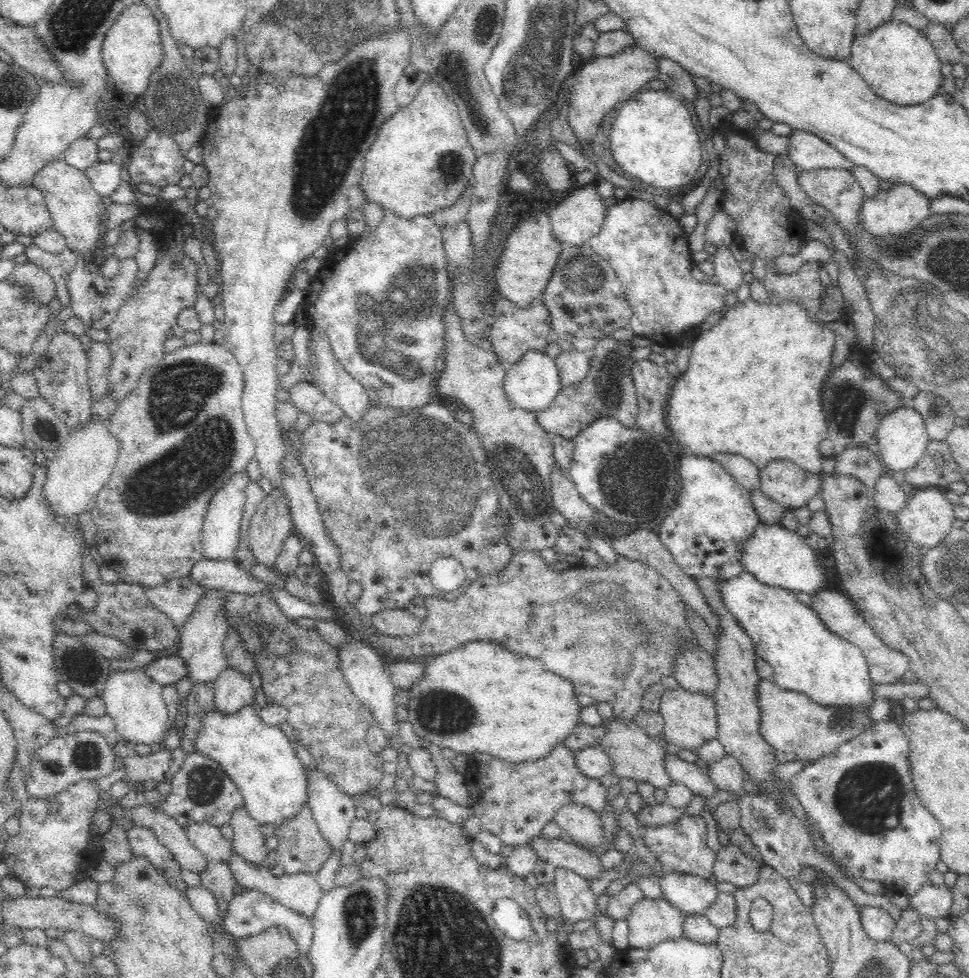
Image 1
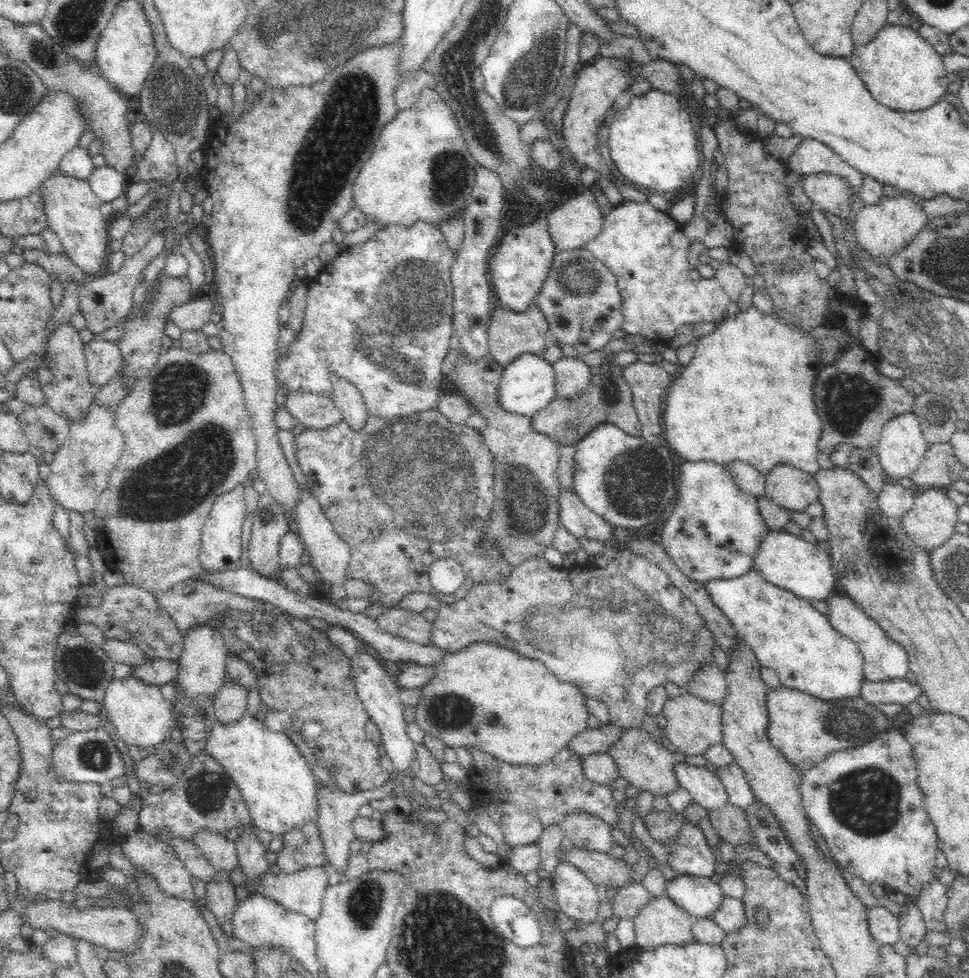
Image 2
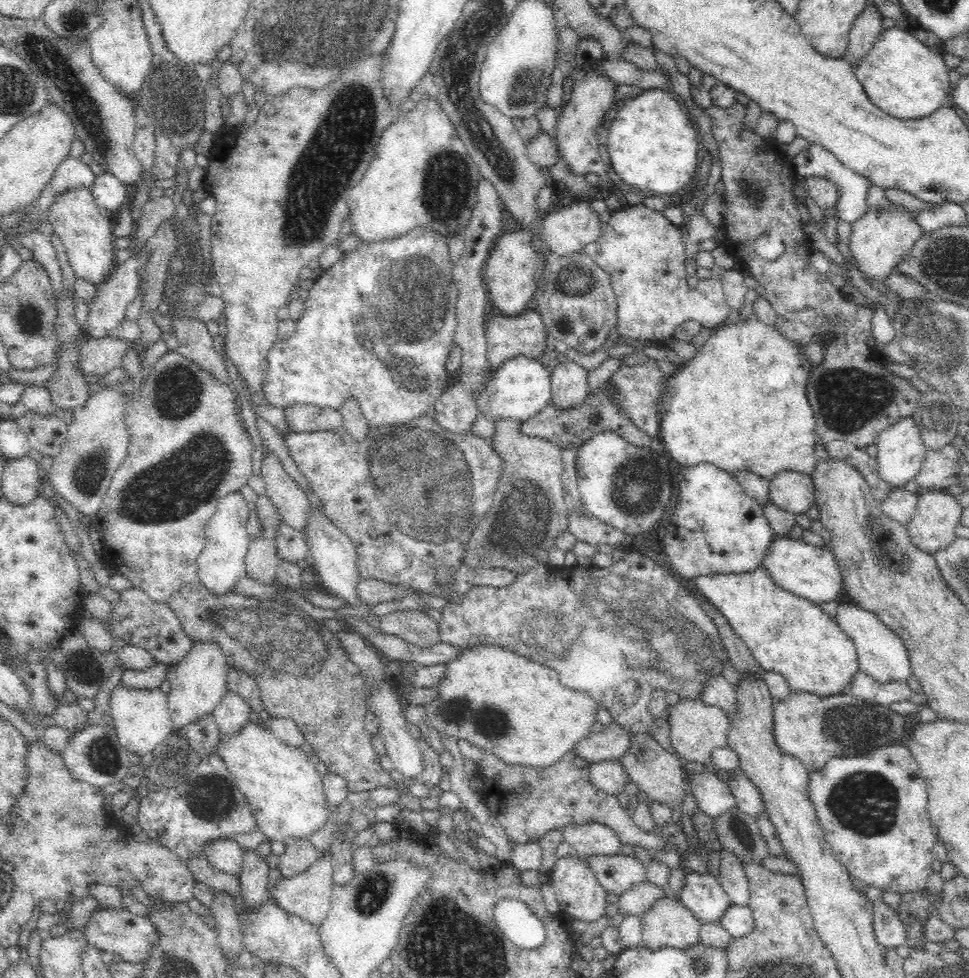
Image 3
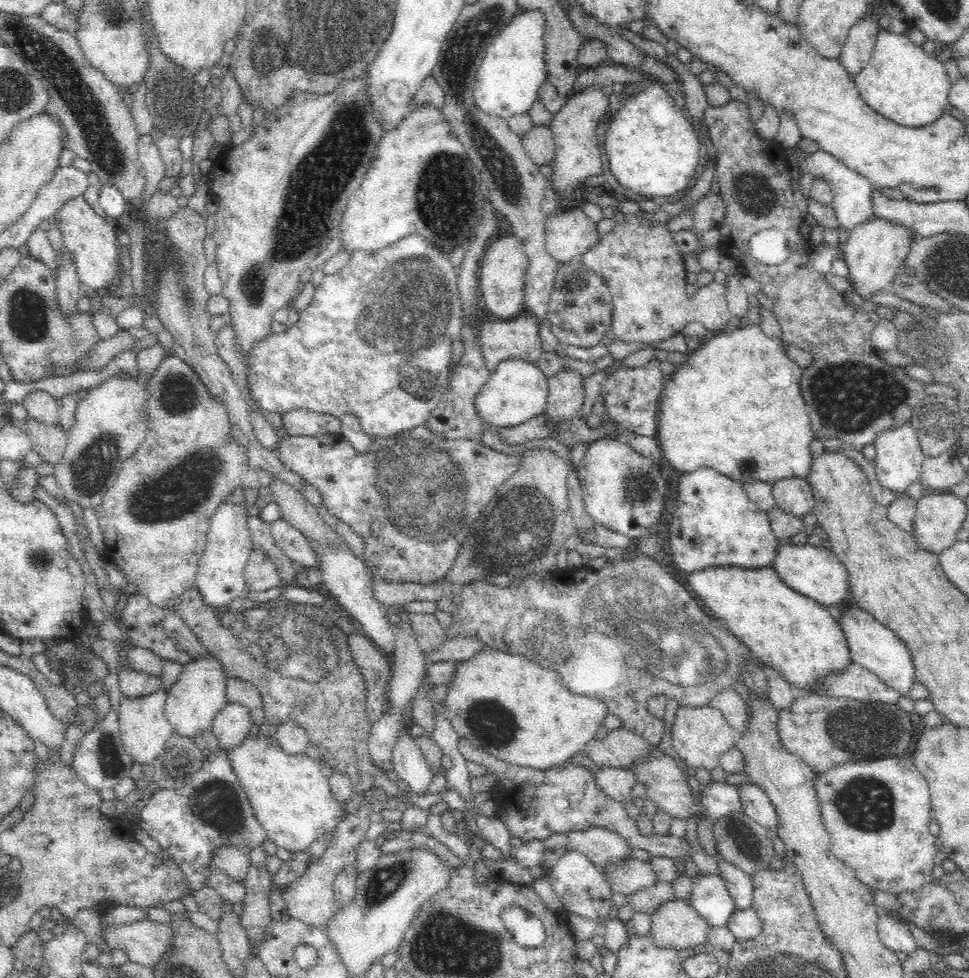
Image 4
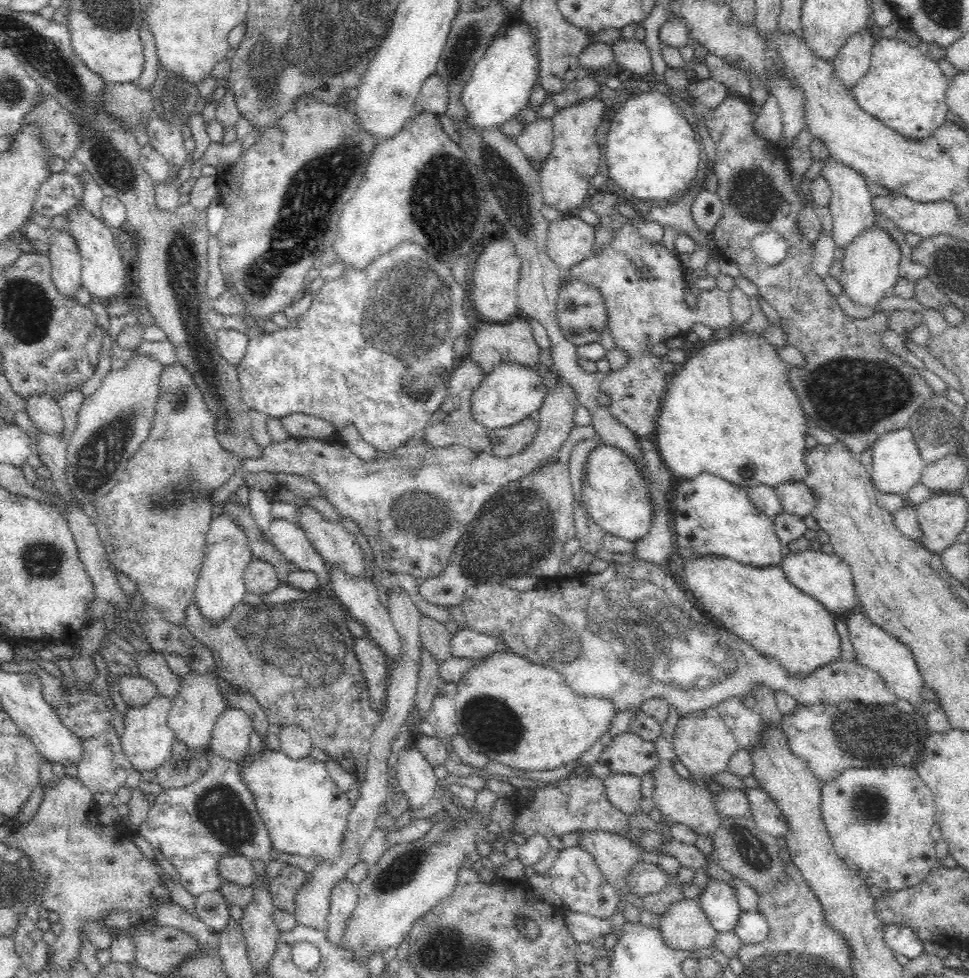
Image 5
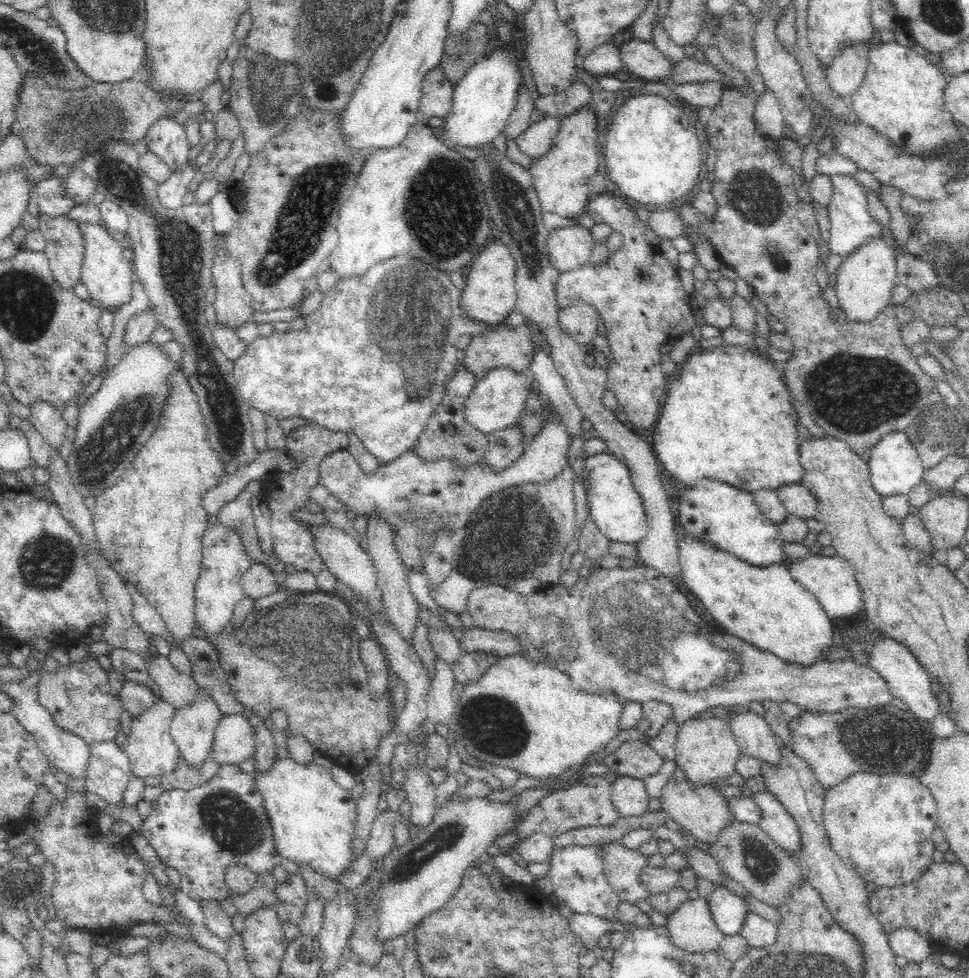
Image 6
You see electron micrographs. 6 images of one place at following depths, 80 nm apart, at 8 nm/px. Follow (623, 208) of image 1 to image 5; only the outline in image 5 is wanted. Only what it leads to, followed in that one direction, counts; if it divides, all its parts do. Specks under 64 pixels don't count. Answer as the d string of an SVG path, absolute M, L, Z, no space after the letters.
M624 224L617 233L613 233L610 245L600 254L592 254L580 260L578 264L571 266L563 271L561 282L566 282L575 278L576 280L587 283L589 286L597 288L604 299L604 304L608 315L608 328L616 344L616 350L623 350L629 356L629 360L616 371L610 371L604 375L600 382L600 390L610 397L610 413L618 422L628 427L630 431L638 436L647 435L654 432L657 427L657 416L660 410L660 400L666 390L667 377L663 369L663 357L652 355L650 347L659 342L665 342L668 338L680 336L688 333L694 324L705 324L713 330L726 328L733 322L732 311L728 300L728 293L718 286L712 290L701 291L697 297L697 305L694 310L690 310L684 301L685 276L683 273L684 265L678 256L672 255L661 242L650 242L645 239L638 227Z

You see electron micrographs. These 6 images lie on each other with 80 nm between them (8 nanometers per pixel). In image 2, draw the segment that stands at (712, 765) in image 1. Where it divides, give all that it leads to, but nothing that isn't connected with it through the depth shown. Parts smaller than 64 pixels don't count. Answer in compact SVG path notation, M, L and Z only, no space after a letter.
M735 763L719 768L716 777L726 787L729 802L734 806L746 810L755 800L752 787L745 779L745 772Z

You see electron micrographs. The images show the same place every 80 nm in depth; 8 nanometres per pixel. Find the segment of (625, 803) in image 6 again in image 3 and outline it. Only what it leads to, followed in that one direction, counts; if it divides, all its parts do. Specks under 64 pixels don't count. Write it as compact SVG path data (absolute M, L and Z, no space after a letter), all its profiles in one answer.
M602 760L602 762L590 762L588 774L592 784L608 794L616 796L624 791L624 784L628 782L628 775L620 761Z

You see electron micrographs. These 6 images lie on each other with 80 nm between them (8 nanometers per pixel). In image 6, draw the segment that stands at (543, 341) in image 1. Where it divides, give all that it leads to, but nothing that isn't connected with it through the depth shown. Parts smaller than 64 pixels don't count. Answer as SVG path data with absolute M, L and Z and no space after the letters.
M518 324L516 328L507 328L507 326L499 325L498 328L495 328L495 325L492 325L492 328L486 328L482 334L472 337L469 345L461 352L459 365L471 372L479 381L484 378L484 375L489 370L502 368L502 366L514 372L528 370L536 351L530 330L525 324Z

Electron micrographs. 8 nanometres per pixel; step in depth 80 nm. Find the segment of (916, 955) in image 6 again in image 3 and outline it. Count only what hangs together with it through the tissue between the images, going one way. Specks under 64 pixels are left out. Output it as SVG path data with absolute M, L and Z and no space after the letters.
M867 886L864 891L873 903L873 928L877 942L888 949L908 945L908 934L898 914L882 900L884 890L876 886Z

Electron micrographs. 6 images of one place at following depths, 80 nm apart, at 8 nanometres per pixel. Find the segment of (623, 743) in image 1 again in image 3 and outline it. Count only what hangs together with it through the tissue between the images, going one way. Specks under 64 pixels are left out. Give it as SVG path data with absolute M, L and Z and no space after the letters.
M644 733L631 734L630 748L620 758L620 764L624 767L628 780L632 781L649 799L662 802L670 809L682 804L686 790L679 756L666 751L653 736Z

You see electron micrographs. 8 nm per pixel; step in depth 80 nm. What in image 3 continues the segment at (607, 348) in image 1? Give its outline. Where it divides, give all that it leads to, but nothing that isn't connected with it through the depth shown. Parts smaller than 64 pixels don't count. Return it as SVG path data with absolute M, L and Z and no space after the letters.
M607 380L595 393L588 393L584 402L580 406L562 408L553 404L546 405L538 414L532 416L521 424L521 432L524 436L536 436L545 438L549 442L556 444L561 448L573 448L584 445L588 438L592 438L598 432L611 430L625 438L628 443L636 447L650 448L652 438L644 434L623 412L615 402L617 388Z

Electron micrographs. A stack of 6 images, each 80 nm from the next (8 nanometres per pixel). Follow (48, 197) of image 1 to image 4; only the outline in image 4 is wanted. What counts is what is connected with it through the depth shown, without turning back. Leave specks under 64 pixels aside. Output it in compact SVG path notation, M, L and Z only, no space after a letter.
M80 194L74 200L68 200L52 217L54 224L61 230L66 251L69 252L81 284L86 284L92 292L106 294L118 282L120 274L120 254L117 242L119 227L116 220L100 217L94 209L88 205Z

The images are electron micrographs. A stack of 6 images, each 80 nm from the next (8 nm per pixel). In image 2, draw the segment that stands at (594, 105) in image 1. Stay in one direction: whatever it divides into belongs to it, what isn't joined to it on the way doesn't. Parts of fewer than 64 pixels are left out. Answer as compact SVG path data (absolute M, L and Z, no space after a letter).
M598 55L588 64L581 65L578 68L577 79L574 82L574 88L568 102L566 113L564 114L561 128L561 138L566 144L566 148L572 152L574 160L578 167L583 169L591 168L599 174L612 180L619 193L625 200L645 202L647 196L633 188L624 185L619 179L613 177L608 170L606 163L596 149L598 129L601 127L606 113L616 108L616 99L624 90L629 90L630 86L638 80L633 70L640 64L635 64L633 60L624 60L623 58L606 58Z

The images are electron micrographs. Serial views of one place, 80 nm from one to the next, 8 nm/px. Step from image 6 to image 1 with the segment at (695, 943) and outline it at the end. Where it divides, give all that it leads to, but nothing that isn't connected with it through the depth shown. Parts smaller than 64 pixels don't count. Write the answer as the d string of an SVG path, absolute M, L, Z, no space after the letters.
M666 898L636 902L626 916L630 948L650 949L663 941L680 939L684 935L685 914Z

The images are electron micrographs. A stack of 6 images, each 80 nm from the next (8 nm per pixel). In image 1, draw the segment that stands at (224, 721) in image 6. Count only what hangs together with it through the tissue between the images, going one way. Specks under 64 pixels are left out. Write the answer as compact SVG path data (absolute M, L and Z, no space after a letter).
M226 666L220 672L220 676L214 680L213 684L215 710L219 710L220 714L234 714L236 710L244 708L244 706L250 704L255 699L250 678L246 678L239 670Z

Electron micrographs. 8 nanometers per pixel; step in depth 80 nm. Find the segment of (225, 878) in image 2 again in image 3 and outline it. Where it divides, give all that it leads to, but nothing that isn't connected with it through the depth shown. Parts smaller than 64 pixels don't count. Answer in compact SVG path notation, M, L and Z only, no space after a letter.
M213 890L212 895L214 895L214 902L210 906L210 911L216 921L214 930L219 948L222 950L225 961L232 961L245 950L243 926L234 907L234 896L216 890Z

